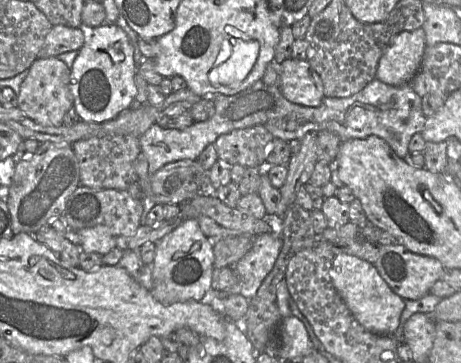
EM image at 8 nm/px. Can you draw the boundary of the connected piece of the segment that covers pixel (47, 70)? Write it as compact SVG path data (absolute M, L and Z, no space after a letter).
M38 57L29 67L28 74L20 86L17 108L43 126L60 126L63 124L66 112L73 107L70 83L71 68L63 61L57 57Z

